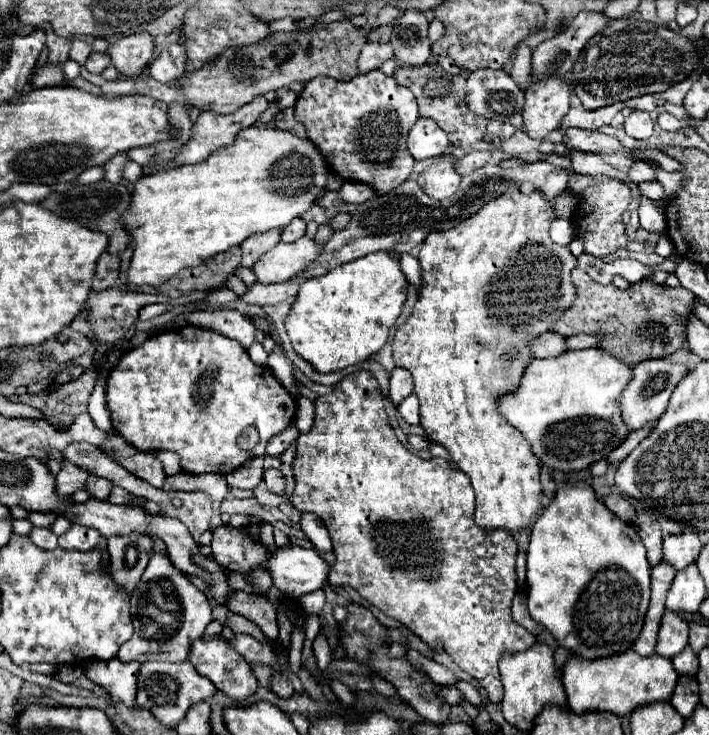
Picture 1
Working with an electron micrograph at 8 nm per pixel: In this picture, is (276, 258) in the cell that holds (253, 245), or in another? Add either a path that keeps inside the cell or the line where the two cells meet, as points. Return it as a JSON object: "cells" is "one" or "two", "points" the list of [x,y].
{"cells":"two","points":[[252,269],[256,265],[256,262],[259,261],[259,259],[263,257],[265,253],[268,253],[272,248],[275,248],[281,241]]}

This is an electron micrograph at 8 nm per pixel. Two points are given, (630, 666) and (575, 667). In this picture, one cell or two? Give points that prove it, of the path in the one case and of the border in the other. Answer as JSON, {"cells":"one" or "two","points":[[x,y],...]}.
{"cells":"one","points":[[603,669]]}

